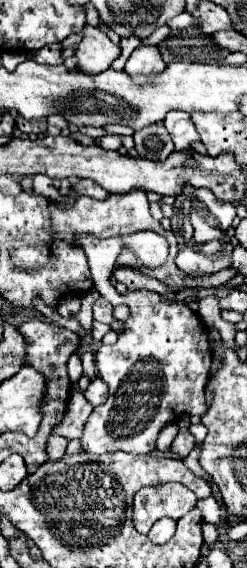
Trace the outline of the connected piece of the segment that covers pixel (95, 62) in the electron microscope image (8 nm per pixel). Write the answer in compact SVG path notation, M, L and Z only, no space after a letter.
M85 25L85 37L83 41L79 43L77 47L77 53L75 57L79 59L77 67L83 69L85 73L103 73L107 69L111 69L111 63L121 55L121 45L115 45L111 43L111 39L99 31L99 27L91 27L91 25Z

